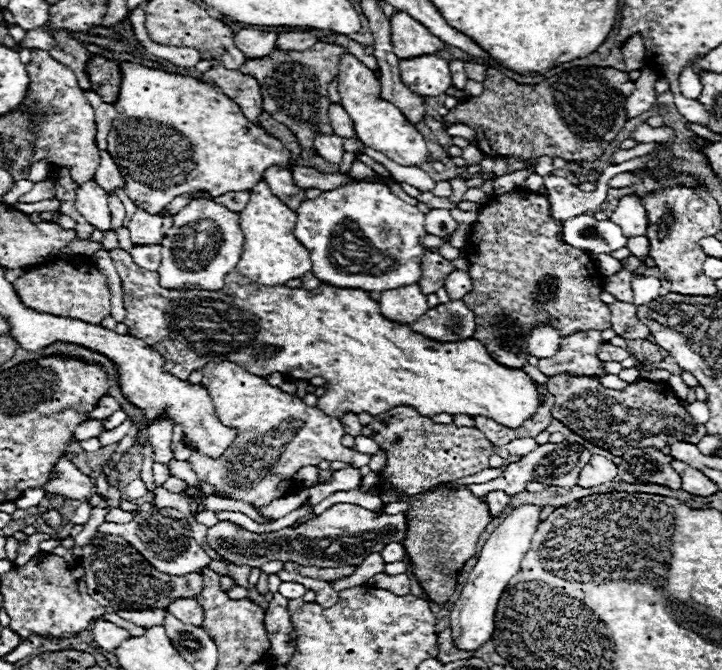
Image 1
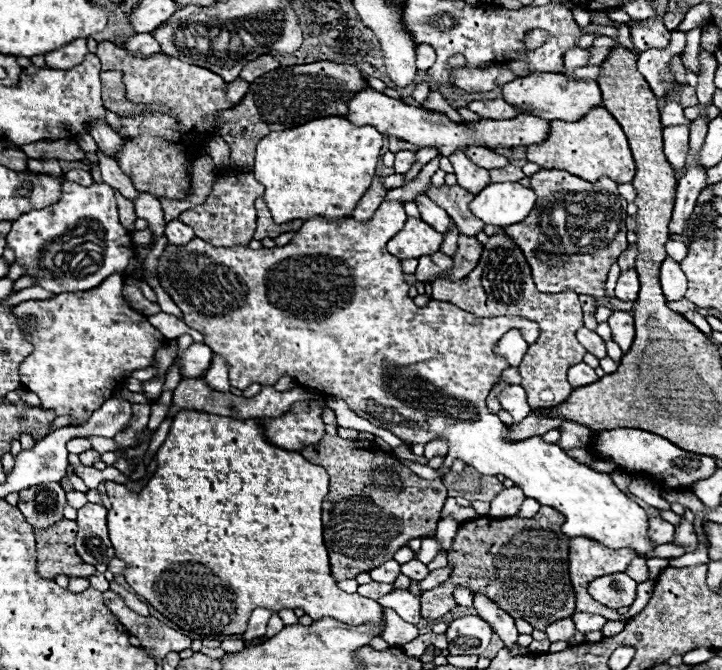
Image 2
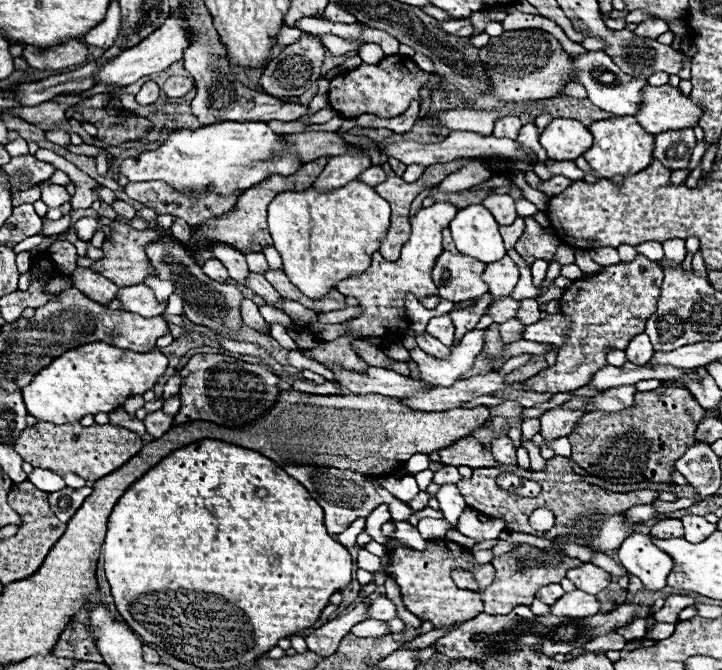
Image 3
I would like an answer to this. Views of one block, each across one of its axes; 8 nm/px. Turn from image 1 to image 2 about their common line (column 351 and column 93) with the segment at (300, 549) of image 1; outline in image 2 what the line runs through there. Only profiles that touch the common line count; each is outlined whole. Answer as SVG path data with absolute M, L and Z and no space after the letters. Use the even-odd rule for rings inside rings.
M86 504L78 510L78 536L76 552L86 564L96 566L98 572L106 572L108 562L116 558L116 552L108 538L106 528L106 508L102 504Z

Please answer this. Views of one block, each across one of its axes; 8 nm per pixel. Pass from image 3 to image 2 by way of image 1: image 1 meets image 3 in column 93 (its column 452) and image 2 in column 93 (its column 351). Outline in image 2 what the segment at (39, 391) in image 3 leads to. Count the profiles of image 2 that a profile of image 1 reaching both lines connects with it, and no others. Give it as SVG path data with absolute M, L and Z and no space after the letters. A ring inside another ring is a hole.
M112 274L104 284L92 288L92 292L64 292L64 296L52 296L48 300L26 300L12 308L12 314L20 318L26 326L28 338L34 344L32 354L20 364L20 382L28 392L38 394L42 408L52 410L56 416L72 416L72 426L82 426L96 408L100 408L116 388L122 378L134 370L142 370L154 364L154 354L168 342L156 330L146 316L136 312L122 298L124 278L122 274Z

